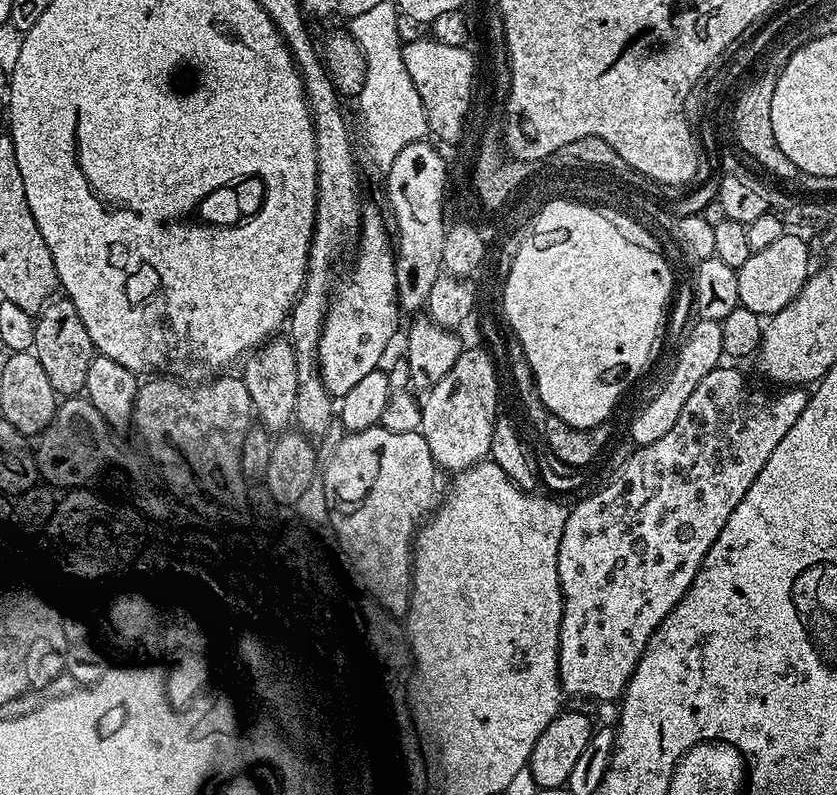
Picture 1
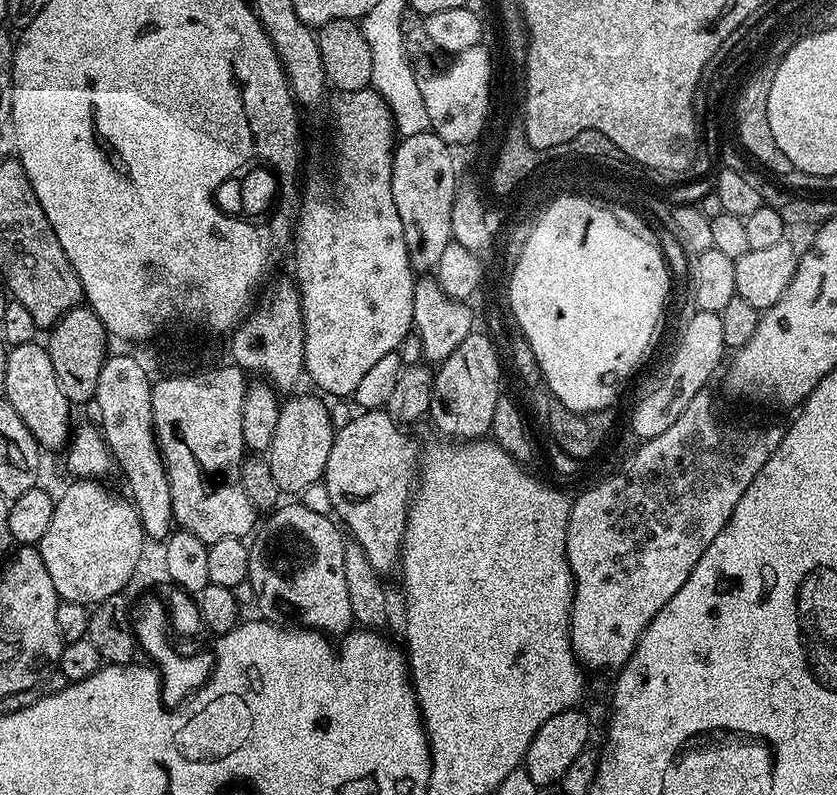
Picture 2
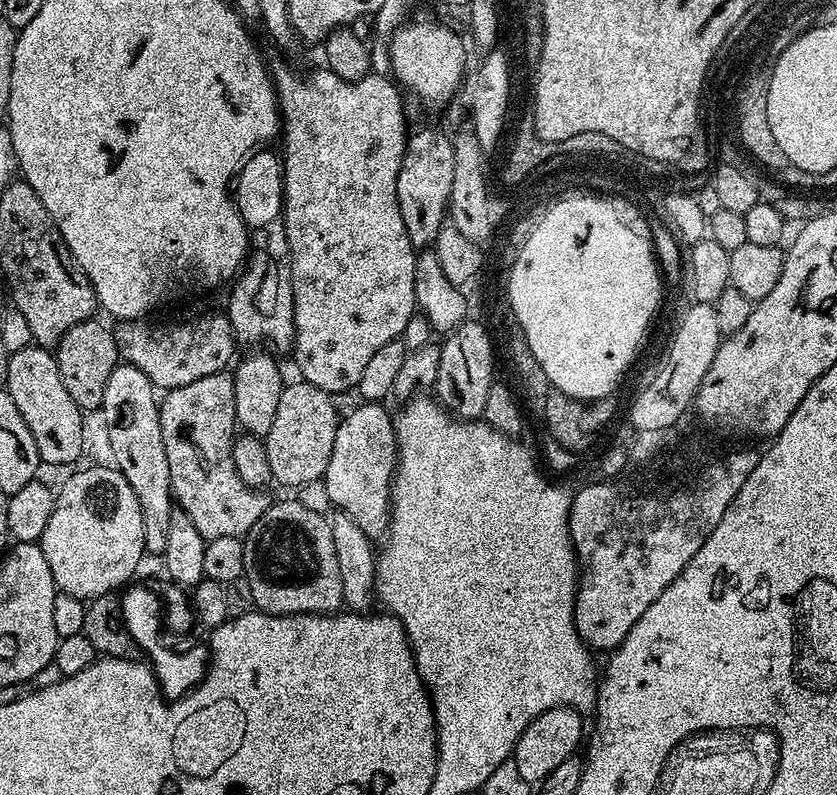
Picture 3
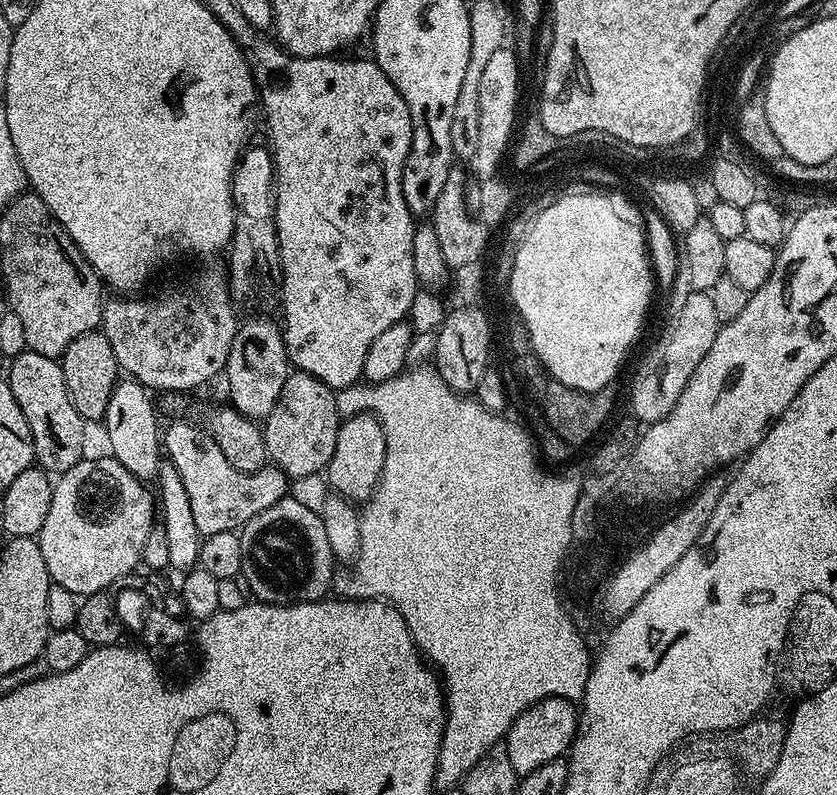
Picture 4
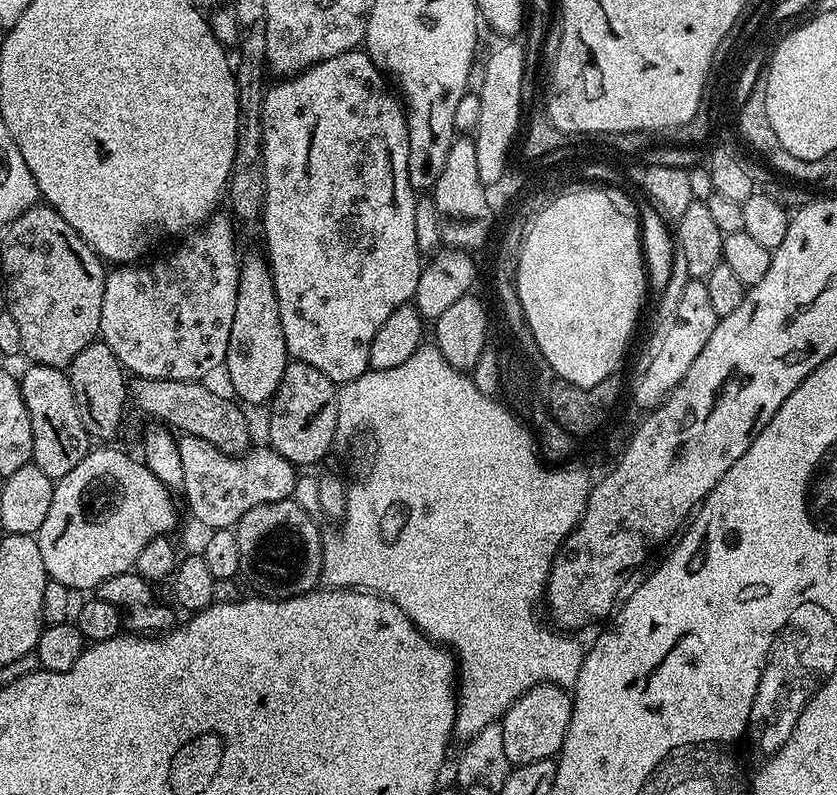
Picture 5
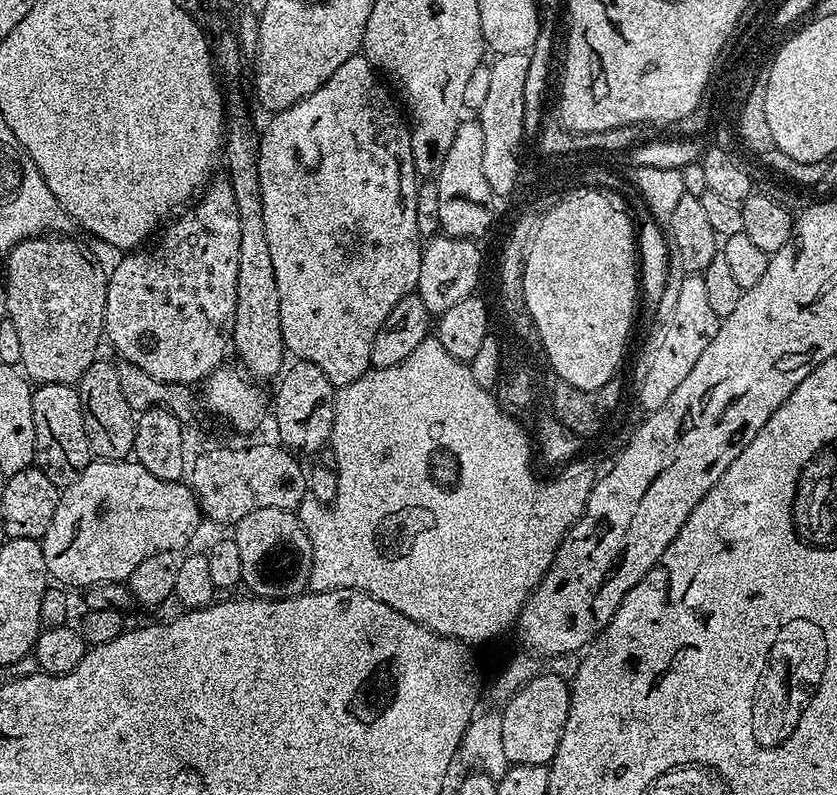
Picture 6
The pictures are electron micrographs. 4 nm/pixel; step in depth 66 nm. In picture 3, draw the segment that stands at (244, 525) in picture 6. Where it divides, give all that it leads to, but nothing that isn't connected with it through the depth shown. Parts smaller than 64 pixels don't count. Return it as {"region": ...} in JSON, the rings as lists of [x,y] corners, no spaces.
{"region":[[[296,498],[272,502],[244,541],[244,574],[257,609],[275,616],[303,612],[336,614],[344,604],[342,579],[329,517],[314,513]]]}

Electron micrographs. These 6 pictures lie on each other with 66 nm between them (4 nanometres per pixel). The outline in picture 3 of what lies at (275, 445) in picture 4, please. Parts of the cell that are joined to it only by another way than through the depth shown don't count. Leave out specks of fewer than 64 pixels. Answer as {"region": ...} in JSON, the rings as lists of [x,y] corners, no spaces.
{"region":[[[303,380],[291,381],[281,390],[274,424],[262,438],[266,459],[270,462],[270,474],[277,485],[286,484],[296,490],[308,482],[323,479],[340,421],[332,400],[331,393]]]}

